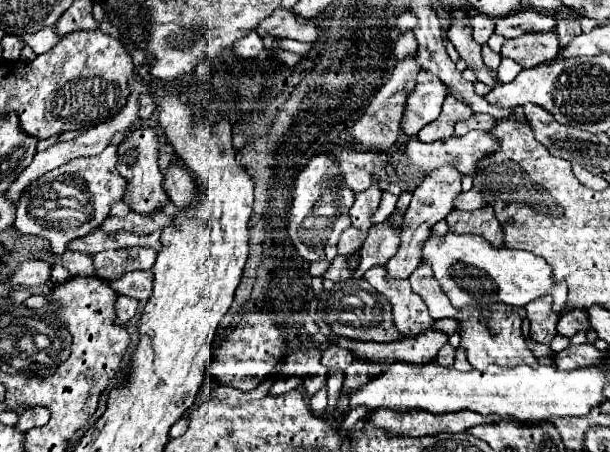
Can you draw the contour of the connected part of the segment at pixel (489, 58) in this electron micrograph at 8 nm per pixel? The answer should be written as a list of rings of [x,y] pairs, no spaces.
[[[482,45],[482,57],[484,57],[484,63],[496,73],[496,67],[498,67],[498,63],[500,63],[500,55],[494,53],[488,45]]]

